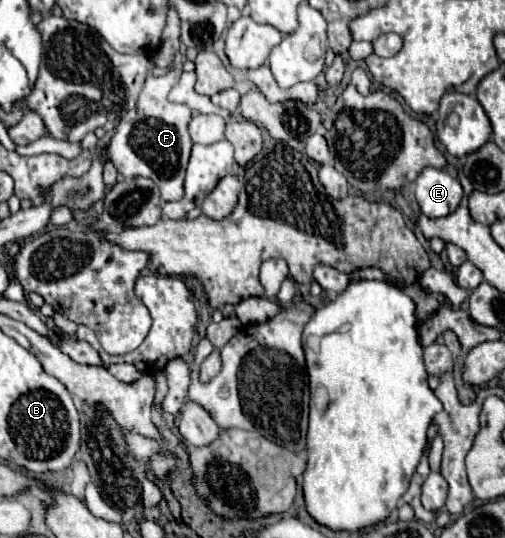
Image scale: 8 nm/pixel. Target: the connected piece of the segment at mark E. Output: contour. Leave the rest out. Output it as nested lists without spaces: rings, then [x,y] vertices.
[[[426,167],[416,179],[416,201],[420,211],[430,217],[446,217],[450,215],[464,195],[462,185],[456,177],[452,177],[446,169]]]

